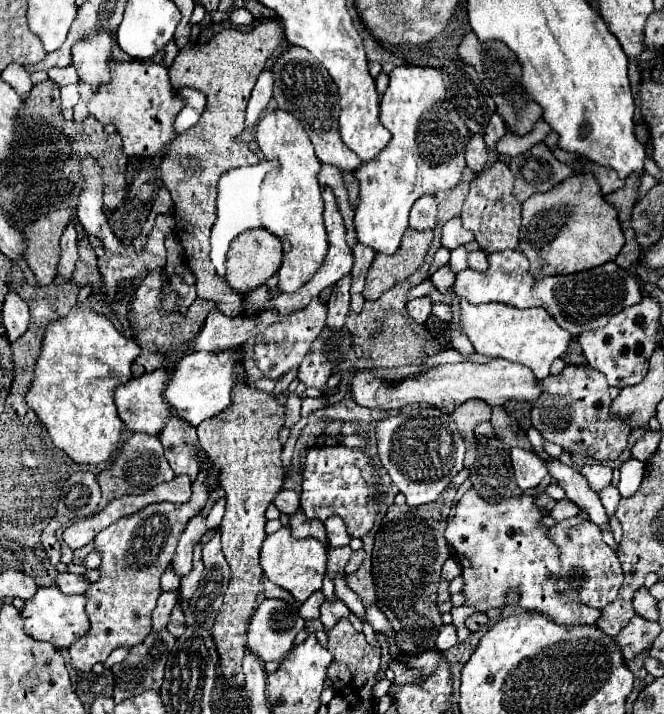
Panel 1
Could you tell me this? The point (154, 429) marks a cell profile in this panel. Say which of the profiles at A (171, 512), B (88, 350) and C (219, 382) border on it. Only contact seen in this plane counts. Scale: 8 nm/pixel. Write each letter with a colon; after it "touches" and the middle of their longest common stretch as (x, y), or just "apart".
A: apart
B: touches (115, 402)
C: touches (166, 385)

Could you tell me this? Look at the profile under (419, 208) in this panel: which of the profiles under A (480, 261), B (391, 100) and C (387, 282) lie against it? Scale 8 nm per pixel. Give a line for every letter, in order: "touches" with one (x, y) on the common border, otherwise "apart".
A: apart
B: touches (413, 204)
C: touches (419, 230)

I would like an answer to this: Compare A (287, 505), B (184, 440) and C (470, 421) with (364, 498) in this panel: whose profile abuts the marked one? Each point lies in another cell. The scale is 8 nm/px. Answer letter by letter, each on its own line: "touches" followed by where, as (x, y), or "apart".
A: touches (299, 501)
B: apart
C: apart

